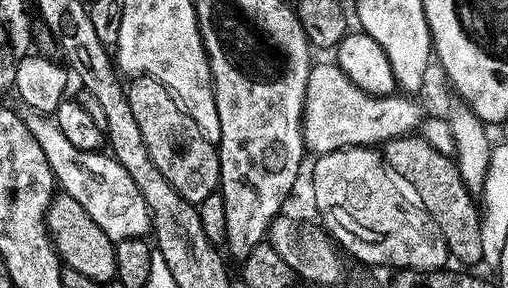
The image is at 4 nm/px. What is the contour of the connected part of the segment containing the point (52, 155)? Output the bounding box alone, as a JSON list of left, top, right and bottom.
[24,113,151,243]

